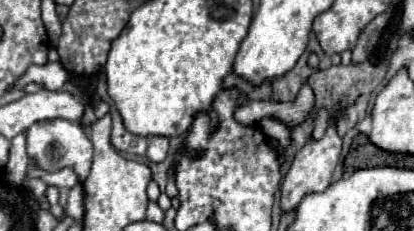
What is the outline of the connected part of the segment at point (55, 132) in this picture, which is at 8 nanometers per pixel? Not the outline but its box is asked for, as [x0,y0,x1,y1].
[27,119,93,183]

